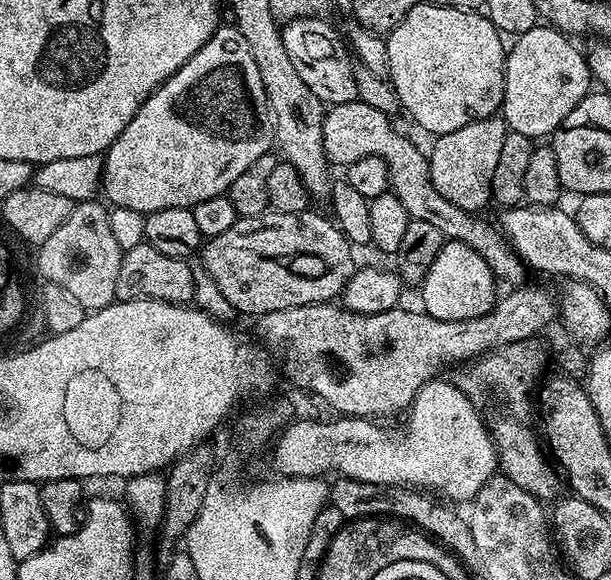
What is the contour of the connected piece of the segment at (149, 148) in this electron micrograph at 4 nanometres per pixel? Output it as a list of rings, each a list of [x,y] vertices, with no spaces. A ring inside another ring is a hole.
[[[221,26],[165,84],[160,85],[149,94],[144,105],[138,110],[138,114],[134,114],[134,118],[126,126],[126,130],[122,130],[122,134],[118,134],[115,142],[110,145],[107,152],[103,153],[102,196],[105,196],[103,199],[109,205],[126,210],[138,210],[145,214],[154,210],[166,210],[170,206],[193,208],[198,202],[206,202],[206,198],[225,195],[228,187],[234,182],[234,178],[238,178],[238,174],[242,174],[242,170],[246,170],[246,166],[258,162],[258,158],[262,158],[262,154],[269,152],[273,144],[272,115],[268,113],[266,90],[262,90],[262,78],[258,74],[258,66],[250,54],[250,46],[246,46],[242,34],[234,26],[228,26],[228,28]]]

